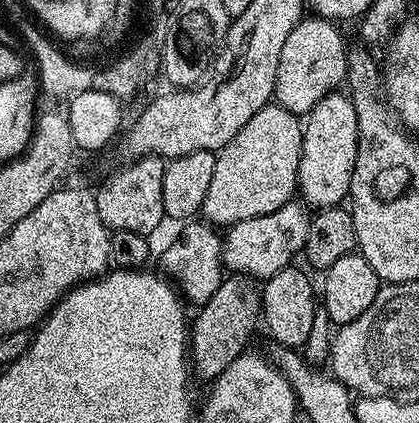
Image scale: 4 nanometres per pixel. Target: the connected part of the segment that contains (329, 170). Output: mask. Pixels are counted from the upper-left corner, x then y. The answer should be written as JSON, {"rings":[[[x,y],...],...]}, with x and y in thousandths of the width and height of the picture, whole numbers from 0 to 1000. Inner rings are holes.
{"rings":[[[819,217],[780,220],[723,279],[721,376],[711,385],[711,456],[747,496],[788,494],[835,459],[845,376],[854,366],[854,272],[840,232]]]}

